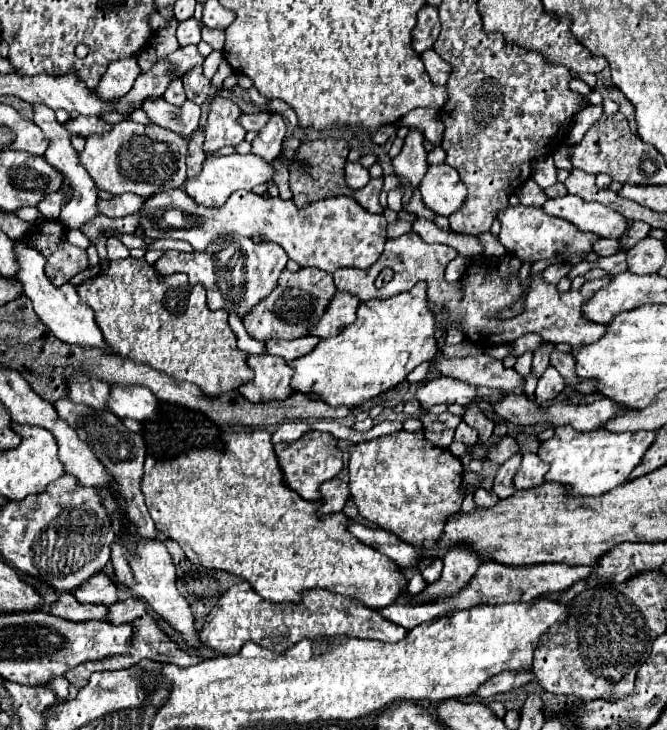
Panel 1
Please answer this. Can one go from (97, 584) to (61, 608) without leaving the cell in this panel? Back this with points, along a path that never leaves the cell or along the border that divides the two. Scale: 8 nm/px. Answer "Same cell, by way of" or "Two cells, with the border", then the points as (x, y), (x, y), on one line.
Two cells, with the border (72, 592), (79, 602), (85, 604), (100, 604), (109, 606)

